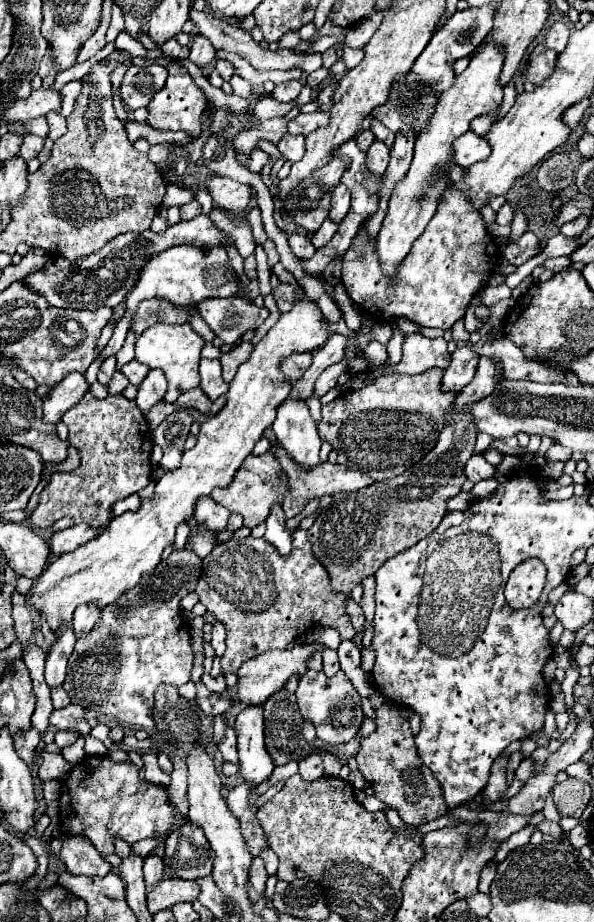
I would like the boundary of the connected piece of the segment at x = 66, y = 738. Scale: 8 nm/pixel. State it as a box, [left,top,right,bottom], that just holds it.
[55,730,79,748]

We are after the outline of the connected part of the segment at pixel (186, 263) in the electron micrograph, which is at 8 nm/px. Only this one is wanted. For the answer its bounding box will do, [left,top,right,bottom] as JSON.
[85,246,239,384]

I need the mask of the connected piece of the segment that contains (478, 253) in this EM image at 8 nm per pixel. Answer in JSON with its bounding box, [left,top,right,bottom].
[341,186,499,330]

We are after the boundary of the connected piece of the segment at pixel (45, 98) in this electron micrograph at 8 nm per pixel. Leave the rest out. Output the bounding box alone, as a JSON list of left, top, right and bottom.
[3,90,61,122]

